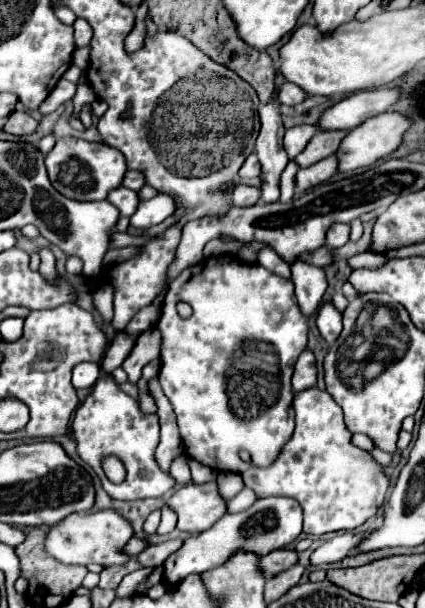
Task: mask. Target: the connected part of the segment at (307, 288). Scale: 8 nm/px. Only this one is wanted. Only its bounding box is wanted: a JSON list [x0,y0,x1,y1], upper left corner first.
[291,262,327,316]

